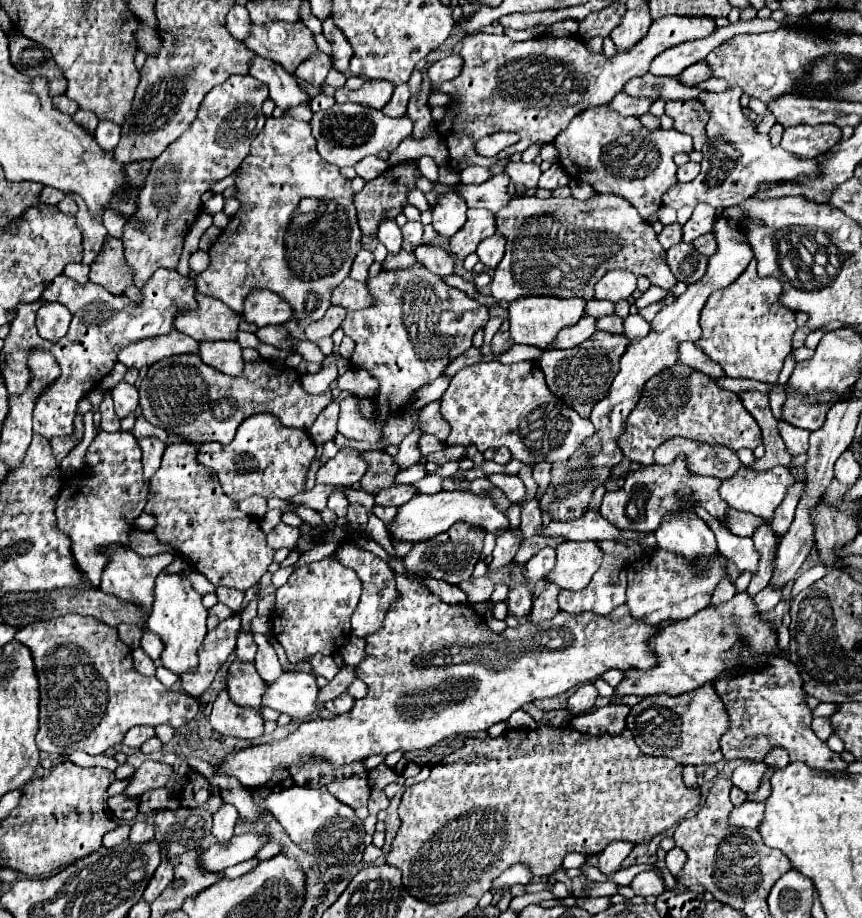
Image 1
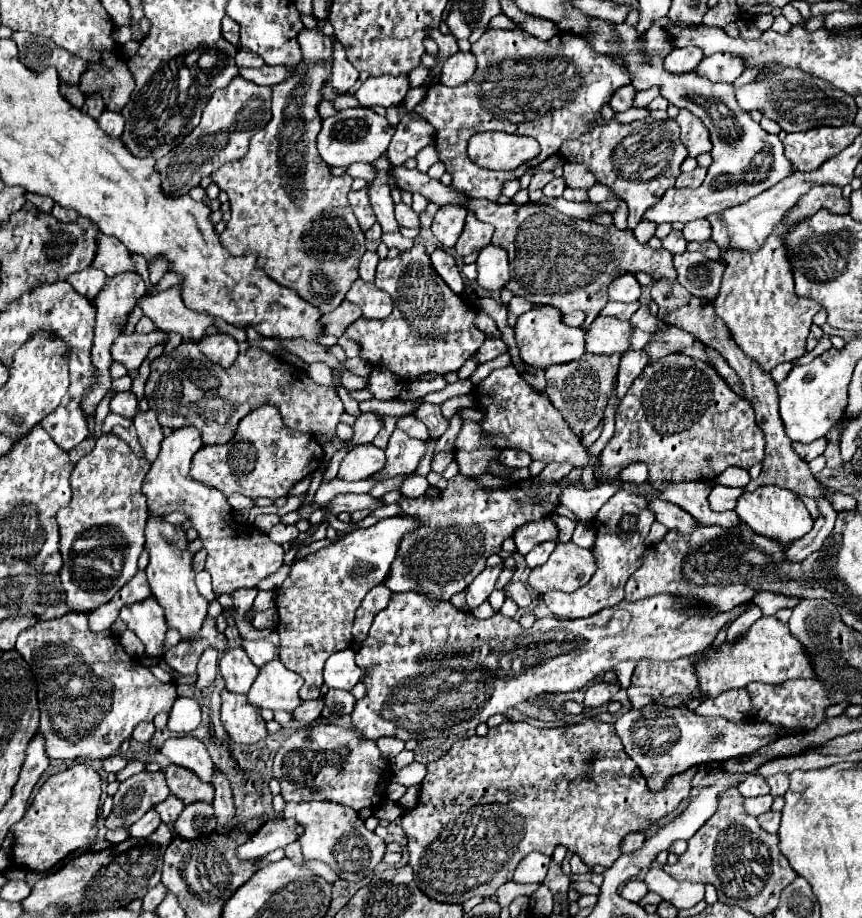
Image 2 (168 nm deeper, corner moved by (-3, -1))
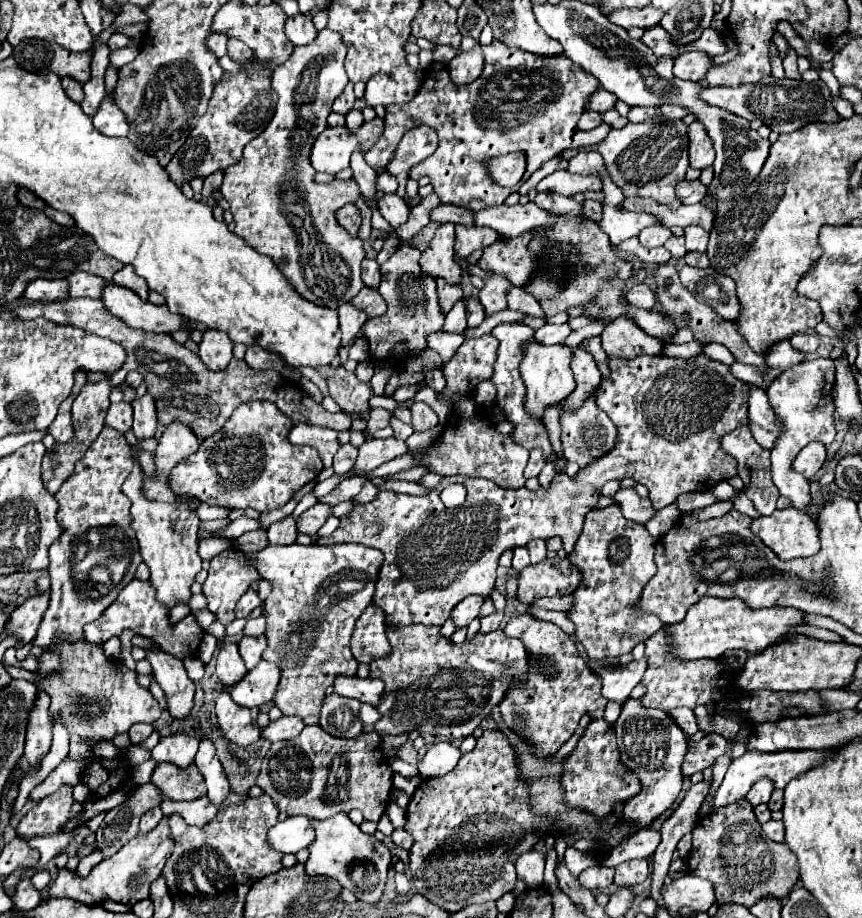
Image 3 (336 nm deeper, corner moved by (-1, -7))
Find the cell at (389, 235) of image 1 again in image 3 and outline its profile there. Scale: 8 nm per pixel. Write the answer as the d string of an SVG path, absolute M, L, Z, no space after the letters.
M355 152L353 154L353 160L351 160L351 168L353 168L353 172L355 172L355 182L359 184L359 188L361 188L361 194L367 198L367 200L371 200L371 202L379 202L379 198L377 198L377 190L375 190L375 180L377 180L377 170L373 170L367 162L365 162L365 158L359 154L359 152Z

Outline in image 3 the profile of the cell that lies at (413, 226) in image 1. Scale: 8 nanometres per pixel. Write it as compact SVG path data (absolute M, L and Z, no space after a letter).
M387 194L381 198L381 208L379 212L383 214L383 218L393 226L399 228L401 224L407 222L409 218L409 206L405 204L403 198L399 198L397 194Z

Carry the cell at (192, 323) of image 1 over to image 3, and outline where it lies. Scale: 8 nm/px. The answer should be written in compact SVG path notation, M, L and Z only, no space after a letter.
M107 284L103 292L105 308L109 308L115 316L125 320L125 324L133 328L141 328L145 332L165 332L173 334L177 330L193 332L191 322L183 322L181 316L171 314L165 304L157 306L141 300L133 290L121 288L117 284Z

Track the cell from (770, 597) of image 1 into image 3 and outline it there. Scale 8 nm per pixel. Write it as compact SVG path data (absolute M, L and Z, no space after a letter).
M817 358L811 362L801 362L791 370L785 370L779 378L771 382L767 388L769 404L775 410L775 424L779 426L779 436L775 440L775 446L771 448L771 472L773 482L779 488L781 496L789 498L793 502L793 508L805 512L815 526L819 526L819 512L809 512L813 500L809 494L809 482L803 476L797 476L791 472L791 462L795 456L809 444L809 442L821 442L829 446L835 438L835 410L833 410L833 384L835 384L835 362L829 358Z

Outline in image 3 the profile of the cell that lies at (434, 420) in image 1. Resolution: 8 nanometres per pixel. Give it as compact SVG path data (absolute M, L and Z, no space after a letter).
M415 402L411 406L411 414L413 414L413 420L411 420L411 426L413 430L417 432L425 432L425 430L431 430L439 424L439 418L437 414L425 404L425 402Z

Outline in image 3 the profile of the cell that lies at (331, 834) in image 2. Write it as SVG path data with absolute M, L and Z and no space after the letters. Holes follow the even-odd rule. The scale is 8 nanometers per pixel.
M341 812L327 820L311 820L311 826L315 830L315 840L309 844L309 858L305 862L305 872L309 876L329 876L337 880L343 888L349 888L359 900L375 902L381 898L385 890L387 870L391 866L391 852L385 848L383 842L379 842L375 836L367 836L361 832L359 826L351 822L351 818ZM357 866L357 880L351 880L351 868Z

